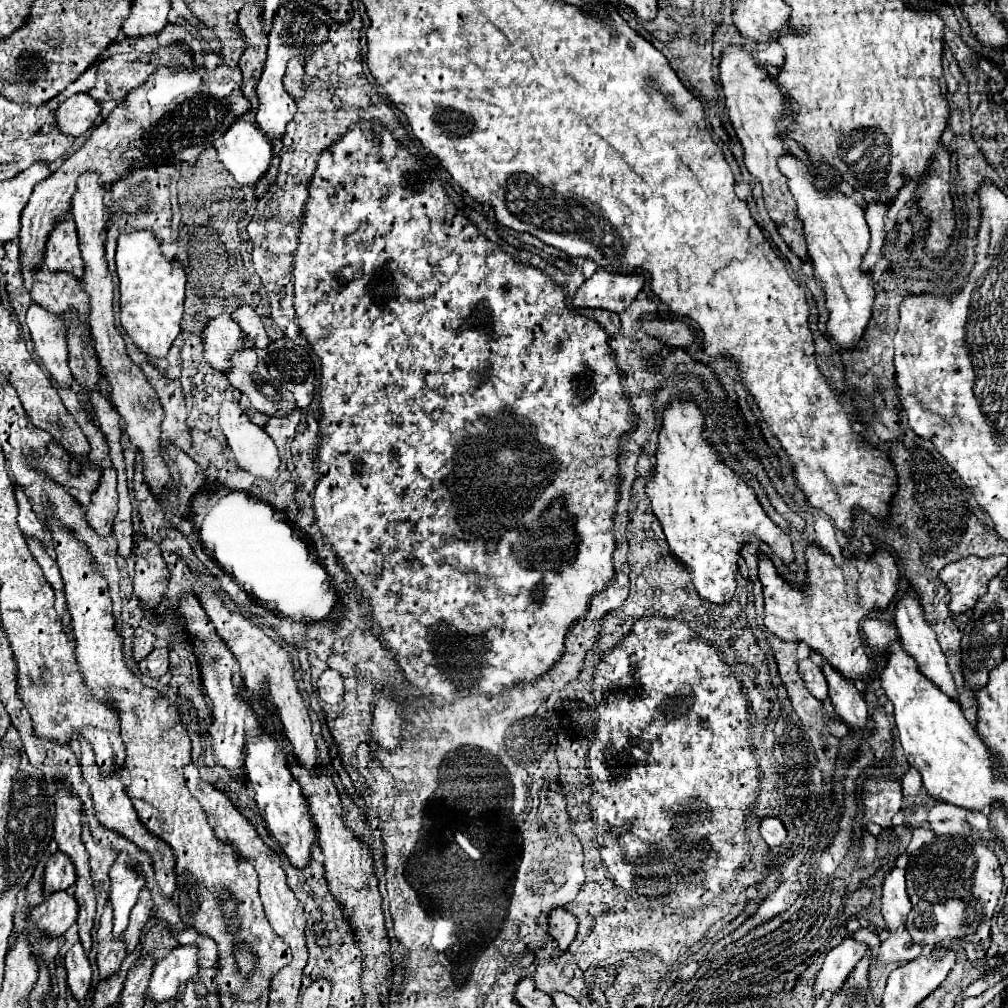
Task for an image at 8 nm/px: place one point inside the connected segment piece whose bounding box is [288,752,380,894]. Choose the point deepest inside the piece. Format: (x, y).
(347, 863)

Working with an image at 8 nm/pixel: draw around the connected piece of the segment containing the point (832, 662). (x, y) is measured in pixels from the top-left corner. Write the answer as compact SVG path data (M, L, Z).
M808 544L804 588L796 588L794 584L786 582L778 574L774 562L762 552L758 552L758 576L764 588L764 626L782 640L804 640L812 650L820 652L828 660L822 662L822 672L828 680L830 700L836 708L836 714L850 728L864 728L868 706L864 694L852 680L866 680L868 672L872 670L872 662L866 656L858 624L870 616L872 610L886 608L894 598L898 586L898 568L894 558L886 550L878 548L866 560L850 556L844 558L842 564L836 564L834 556L826 554L816 544Z

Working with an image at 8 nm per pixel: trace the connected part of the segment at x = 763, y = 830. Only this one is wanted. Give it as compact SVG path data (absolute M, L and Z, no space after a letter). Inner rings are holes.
M762 818L760 820L760 834L764 838L764 842L770 846L770 848L778 848L784 844L786 840L786 830L782 826L782 822L778 818Z

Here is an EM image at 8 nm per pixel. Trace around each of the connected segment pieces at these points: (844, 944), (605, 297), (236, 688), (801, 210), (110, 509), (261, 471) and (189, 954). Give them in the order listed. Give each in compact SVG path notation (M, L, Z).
M844 938L836 948L832 948L818 972L818 980L814 986L814 994L820 996L824 990L838 992L838 986L844 982L846 974L856 966L858 958L862 958L866 944L860 944L852 938Z
M596 270L574 294L572 302L580 308L602 308L608 312L624 312L644 286L642 274L614 274Z
M184 594L180 602L180 612L186 616L190 634L198 640L196 654L202 658L202 686L206 690L206 698L212 702L212 722L210 722L210 738L212 738L212 754L216 758L216 766L226 768L236 782L244 782L244 716L250 704L242 698L242 676L238 670L238 662L218 638L214 626L210 626L206 612L202 610L200 602L192 594Z
M790 152L778 158L778 168L788 178L788 188L796 200L796 218L802 222L802 234L806 240L808 256L814 264L814 276L822 280L828 310L828 340L840 350L850 352L858 348L872 318L874 306L872 272L862 270L862 260L870 242L864 210L836 186L818 188L816 178L810 174L804 160Z
M104 470L96 492L90 498L90 506L86 508L86 520L96 530L98 536L112 534L112 524L118 512L116 498L116 470Z
M226 402L220 410L220 428L224 430L224 436L228 440L228 446L232 448L236 462L248 470L254 476L260 476L264 480L276 480L280 474L280 456L278 450L272 442L272 438L266 434L264 428L256 426L250 422L250 418L240 410L238 404L234 402Z
M176 946L170 956L160 960L146 990L144 1000L164 1004L174 998L188 980L198 980L198 952L194 946Z

